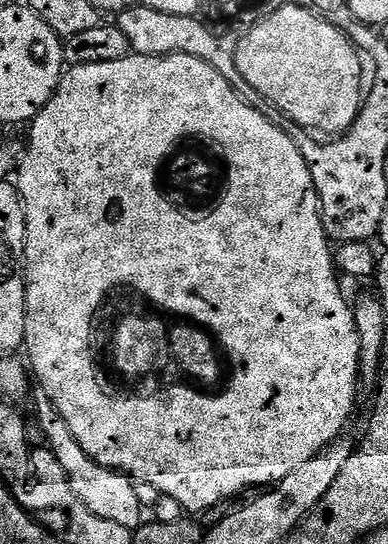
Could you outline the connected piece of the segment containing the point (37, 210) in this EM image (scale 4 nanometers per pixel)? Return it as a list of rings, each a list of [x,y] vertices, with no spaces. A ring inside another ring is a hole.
[[[131,53],[129,58],[104,64],[80,64],[69,67],[63,73],[52,100],[48,100],[45,108],[29,123],[30,143],[16,170],[18,193],[26,207],[24,350],[30,353],[29,369],[33,377],[34,374],[38,377],[41,391],[56,404],[56,410],[64,416],[68,428],[72,428],[76,444],[80,444],[80,448],[84,448],[84,452],[88,452],[96,464],[153,484],[161,494],[172,496],[172,500],[180,500],[186,512],[210,510],[249,486],[266,488],[277,484],[284,476],[296,472],[300,464],[308,464],[308,460],[343,437],[345,430],[342,429],[354,414],[354,401],[360,391],[360,340],[354,312],[338,283],[340,274],[334,264],[332,243],[326,237],[322,223],[322,206],[318,202],[316,184],[312,184],[312,172],[308,172],[308,163],[304,156],[300,156],[300,148],[296,148],[289,133],[285,129],[282,131],[282,128],[279,123],[271,122],[256,112],[256,108],[247,104],[232,88],[232,84],[228,84],[228,80],[216,72],[216,68],[196,56],[144,56]],[[117,286],[131,286],[148,301],[155,302],[159,311],[167,310],[170,314],[179,314],[179,319],[207,325],[216,336],[221,336],[226,355],[232,358],[234,366],[238,366],[238,378],[234,378],[230,394],[222,394],[222,398],[198,398],[198,394],[188,392],[186,384],[180,385],[179,390],[162,390],[147,398],[117,390],[102,375],[94,359],[94,313],[98,310],[98,298],[112,293]]]

